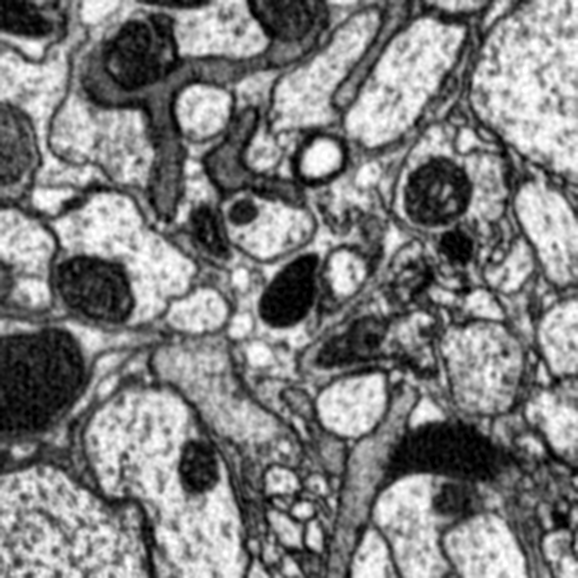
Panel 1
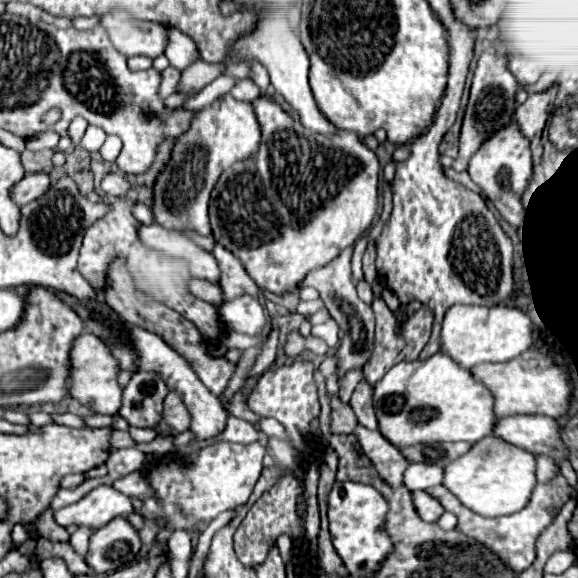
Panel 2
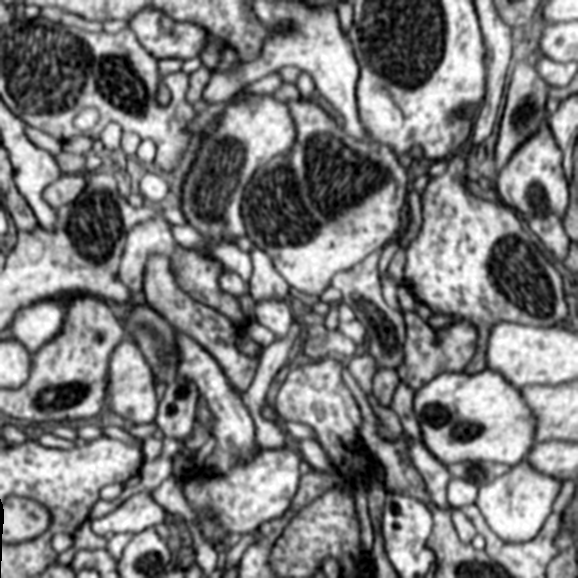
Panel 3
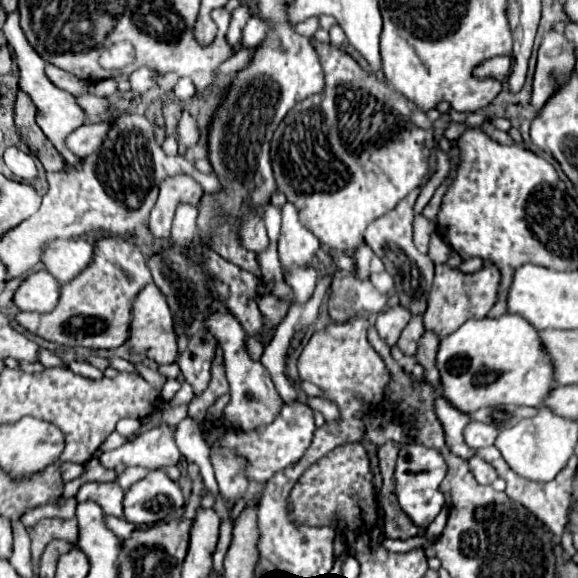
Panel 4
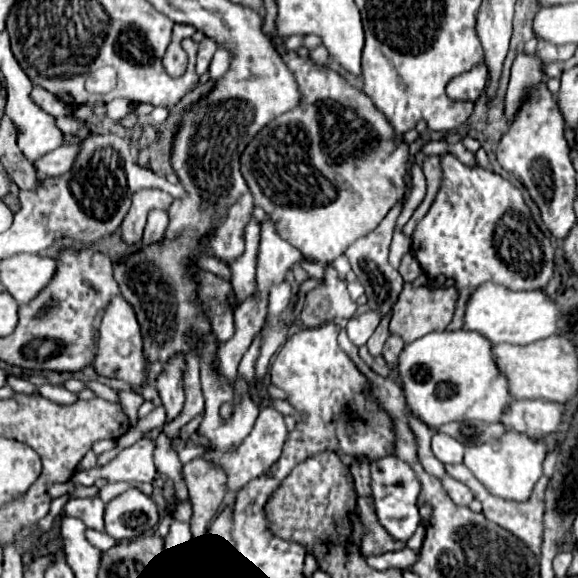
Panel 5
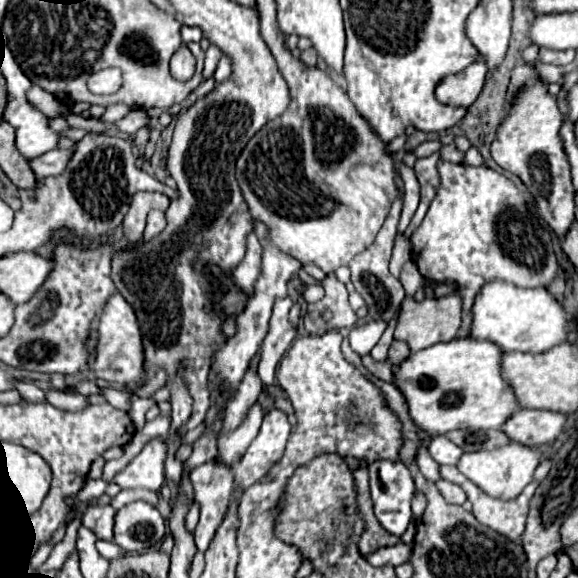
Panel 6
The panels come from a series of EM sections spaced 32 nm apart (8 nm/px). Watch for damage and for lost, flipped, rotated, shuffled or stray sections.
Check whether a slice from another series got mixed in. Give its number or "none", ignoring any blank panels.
1

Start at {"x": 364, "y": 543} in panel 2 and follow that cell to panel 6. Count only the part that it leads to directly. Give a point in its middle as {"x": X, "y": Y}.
{"x": 392, "y": 485}

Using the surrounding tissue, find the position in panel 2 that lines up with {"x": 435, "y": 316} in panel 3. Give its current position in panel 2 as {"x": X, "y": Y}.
{"x": 399, "y": 304}

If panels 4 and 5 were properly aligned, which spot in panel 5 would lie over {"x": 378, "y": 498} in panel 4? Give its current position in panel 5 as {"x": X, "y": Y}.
{"x": 352, "y": 511}

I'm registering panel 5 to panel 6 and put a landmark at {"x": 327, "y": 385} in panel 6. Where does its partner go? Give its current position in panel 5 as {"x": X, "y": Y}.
{"x": 323, "y": 380}

